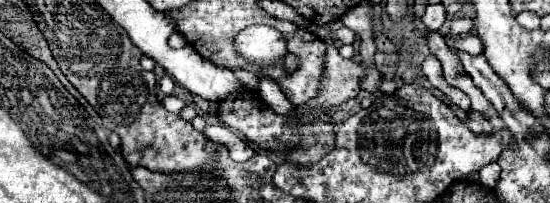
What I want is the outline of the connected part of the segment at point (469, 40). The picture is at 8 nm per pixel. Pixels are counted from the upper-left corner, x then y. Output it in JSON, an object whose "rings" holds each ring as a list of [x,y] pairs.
{"rings":[[[464,35],[460,39],[452,39],[448,37],[448,47],[456,47],[460,51],[468,51],[470,55],[478,55],[482,53],[482,41],[476,37],[476,35]]]}

